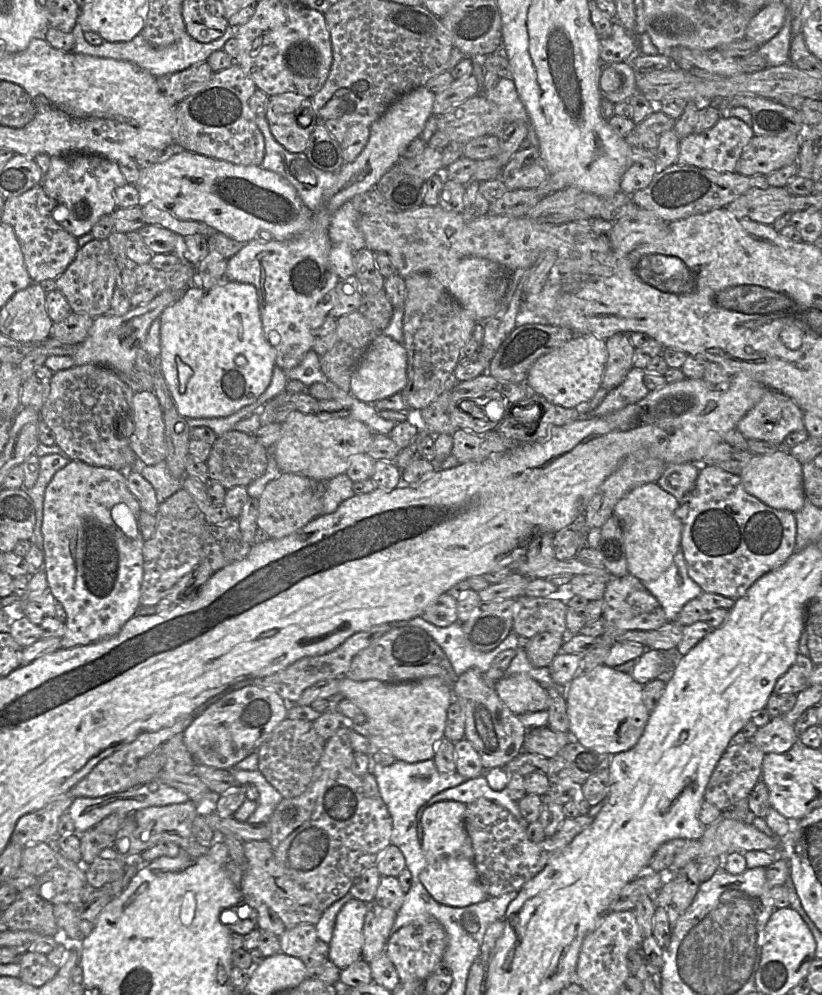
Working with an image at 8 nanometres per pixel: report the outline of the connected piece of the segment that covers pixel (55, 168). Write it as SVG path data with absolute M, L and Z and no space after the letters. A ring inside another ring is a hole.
M89 153L51 156L49 169L41 181L46 195L65 206L53 211L54 220L76 238L90 233L101 216L111 215L117 208L115 189L126 183L117 162Z

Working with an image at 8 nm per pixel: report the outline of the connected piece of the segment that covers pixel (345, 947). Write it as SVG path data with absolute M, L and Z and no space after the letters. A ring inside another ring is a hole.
M352 898L337 914L328 960L340 970L361 958L366 910L366 903Z

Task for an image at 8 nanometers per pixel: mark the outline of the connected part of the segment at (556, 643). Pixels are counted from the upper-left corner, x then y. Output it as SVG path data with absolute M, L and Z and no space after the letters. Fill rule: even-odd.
M542 632L528 639L525 651L529 662L534 667L548 667L561 653L565 635L556 632Z

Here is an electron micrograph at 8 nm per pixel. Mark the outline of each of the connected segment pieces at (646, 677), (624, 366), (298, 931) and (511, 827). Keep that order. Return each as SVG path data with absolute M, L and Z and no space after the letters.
M646 649L637 660L631 671L631 676L641 685L663 677L666 672L675 666L679 655L675 652L662 652L654 649Z
M616 333L606 339L606 348L608 358L601 386L609 392L619 386L633 368L635 347L628 334Z
M302 923L285 929L279 937L280 951L286 955L302 959L312 951L317 940L315 926Z
M478 798L467 804L464 825L472 842L474 863L480 882L489 897L519 892L527 881L542 871L593 819L588 815L566 818L554 835L534 843L528 838L526 829L504 807L486 798Z

